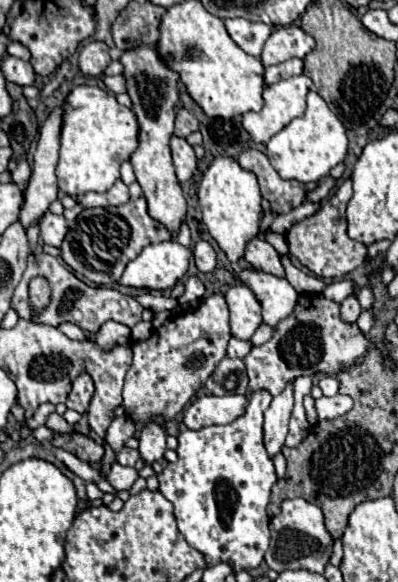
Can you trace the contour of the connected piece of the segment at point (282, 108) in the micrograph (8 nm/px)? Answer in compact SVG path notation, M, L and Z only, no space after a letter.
M297 75L265 87L265 107L259 113L249 111L243 115L243 127L249 131L251 139L267 143L287 123L303 115L309 89L313 89L313 81L307 75Z

